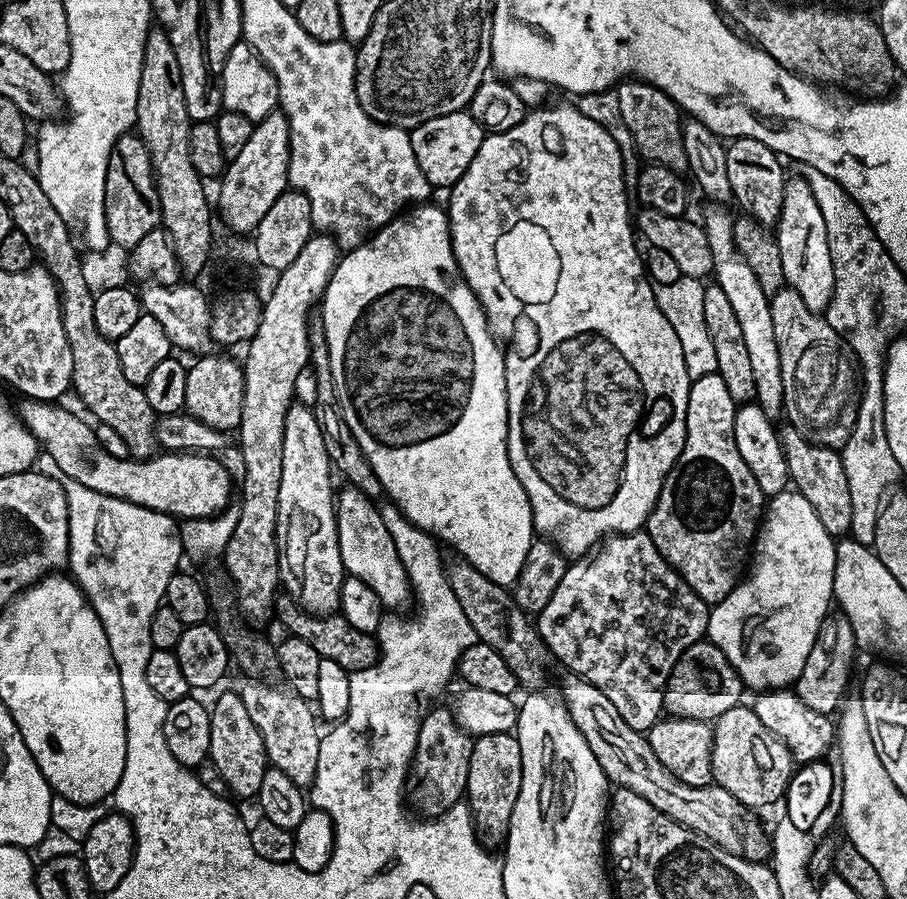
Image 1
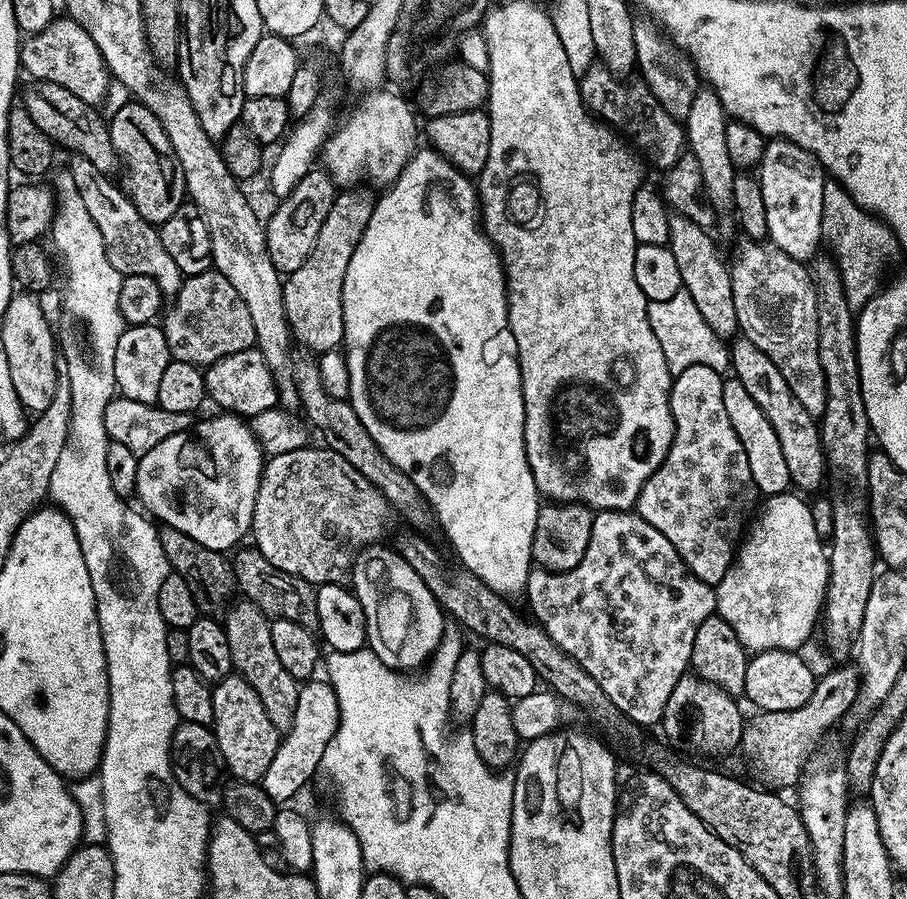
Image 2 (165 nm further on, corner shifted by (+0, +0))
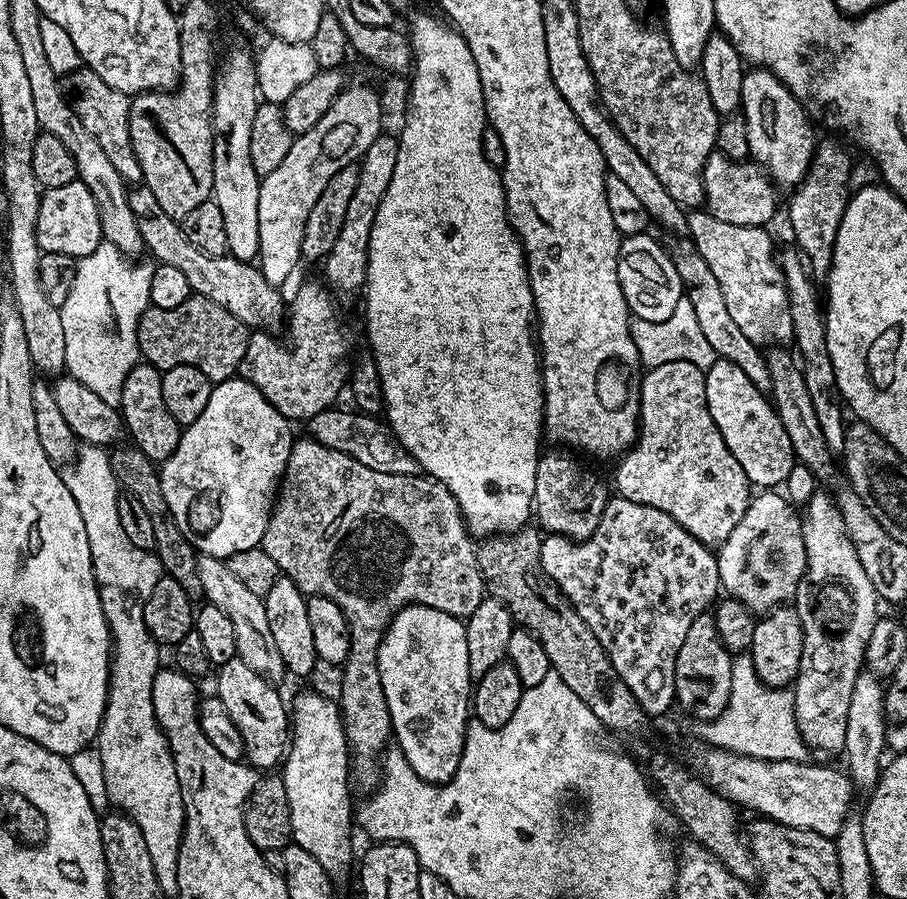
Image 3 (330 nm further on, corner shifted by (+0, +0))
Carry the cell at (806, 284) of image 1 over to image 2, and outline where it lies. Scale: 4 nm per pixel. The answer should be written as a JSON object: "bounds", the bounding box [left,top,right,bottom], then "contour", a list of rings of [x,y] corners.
{"bounds":[758,138,826,262],"contour":[[[772,138],[765,143],[764,153],[758,165],[758,179],[762,190],[763,205],[766,206],[767,239],[781,248],[790,258],[801,262],[813,259],[812,247],[821,243],[820,223],[822,222],[822,186],[826,179],[824,167],[816,161],[812,152],[802,150],[794,142],[783,138]]]}

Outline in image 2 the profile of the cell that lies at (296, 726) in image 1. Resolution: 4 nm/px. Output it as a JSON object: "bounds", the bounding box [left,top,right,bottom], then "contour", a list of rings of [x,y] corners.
{"bounds":[222,600,300,734],"contour":[[[238,600],[225,611],[222,623],[227,641],[230,642],[230,658],[235,675],[254,686],[258,698],[262,698],[262,707],[270,717],[270,722],[274,722],[281,734],[287,732],[294,722],[294,706],[298,706],[300,689],[298,681],[282,666],[282,661],[274,650],[269,617],[253,603]]]}

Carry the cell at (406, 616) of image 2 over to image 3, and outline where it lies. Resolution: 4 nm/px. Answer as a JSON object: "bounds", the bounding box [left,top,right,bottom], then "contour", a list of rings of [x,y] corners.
{"bounds":[376,604,474,784],"contour":[[[409,604],[393,616],[376,652],[376,665],[386,694],[386,706],[390,710],[392,734],[395,743],[400,743],[397,744],[399,751],[403,752],[418,778],[428,784],[447,784],[460,765],[474,691],[470,658],[466,654],[465,621],[433,607]]]}

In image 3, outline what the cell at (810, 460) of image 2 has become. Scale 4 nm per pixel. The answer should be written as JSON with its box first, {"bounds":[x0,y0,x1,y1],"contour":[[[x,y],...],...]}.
{"bounds":[670,242,771,394],"contour":[[[691,242],[676,244],[670,248],[670,255],[674,262],[674,270],[678,270],[678,278],[684,284],[684,296],[694,306],[694,315],[698,317],[698,326],[706,342],[716,351],[717,357],[734,362],[738,370],[743,370],[746,378],[754,382],[759,392],[768,394],[771,390],[770,370],[767,368],[765,353],[761,345],[750,342],[746,334],[742,334],[742,326],[736,325],[730,309],[726,306],[726,297],[722,295],[722,286],[718,286],[718,278],[714,278],[714,270],[706,266],[706,258],[698,254],[696,245]]]}

